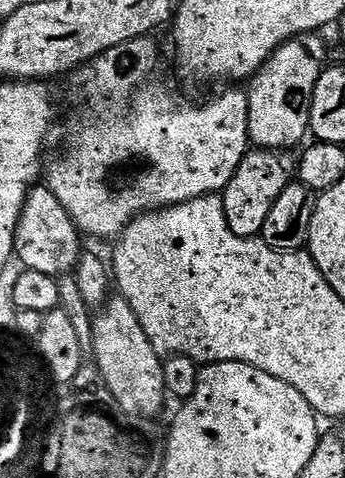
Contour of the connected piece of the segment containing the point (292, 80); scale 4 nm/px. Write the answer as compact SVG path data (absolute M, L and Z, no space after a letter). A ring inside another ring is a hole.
M302 32L298 36L292 36L283 44L277 46L275 52L268 57L263 68L255 77L252 92L248 97L248 134L251 143L260 150L281 150L280 148L292 148L305 135L310 132L310 112L307 107L300 105L300 99L311 97L314 86L318 86L318 78L329 63L328 48L320 34Z

